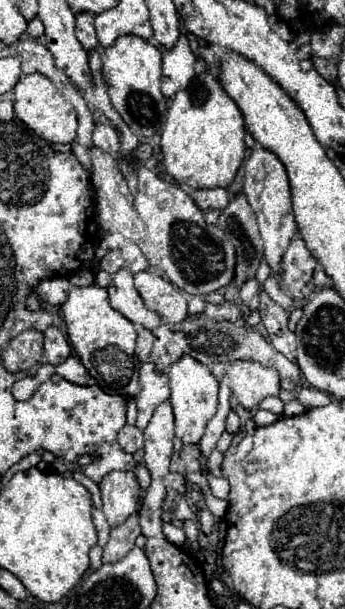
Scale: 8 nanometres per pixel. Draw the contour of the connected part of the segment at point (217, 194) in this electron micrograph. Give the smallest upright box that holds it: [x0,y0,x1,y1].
[190,188,228,210]

